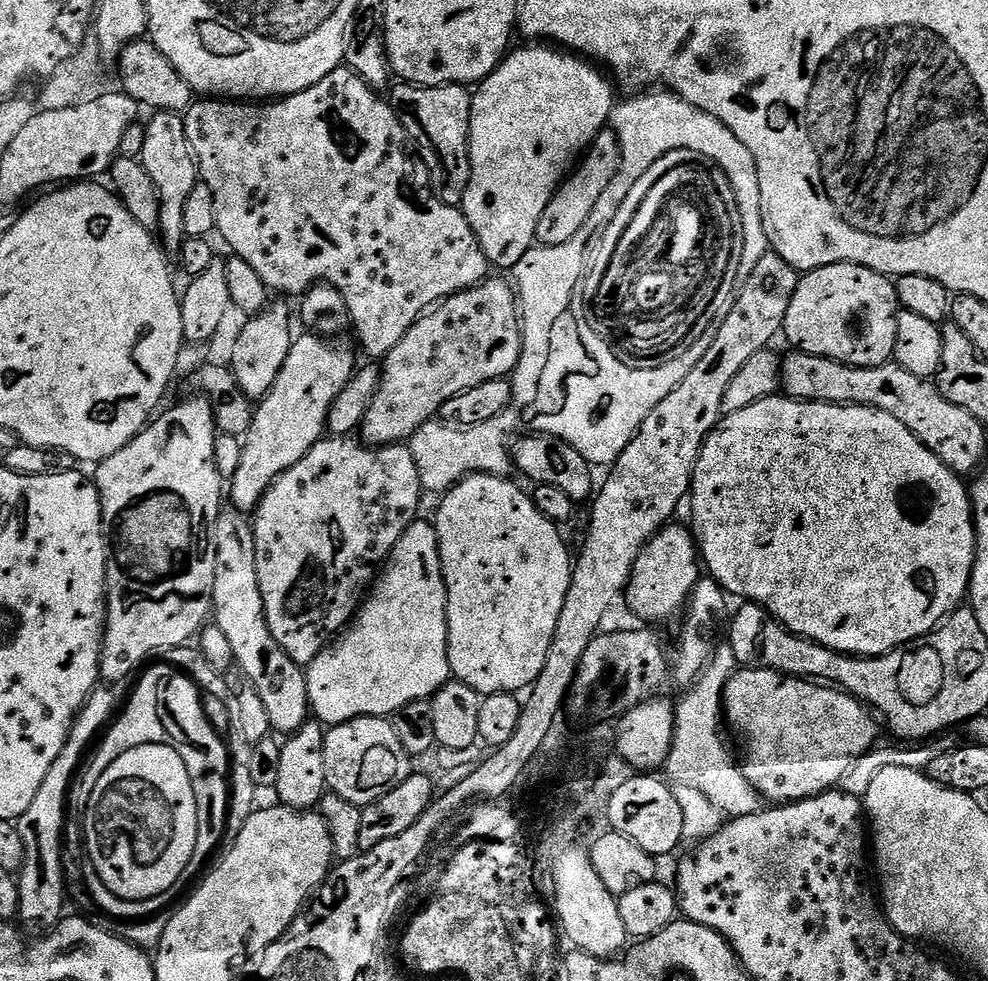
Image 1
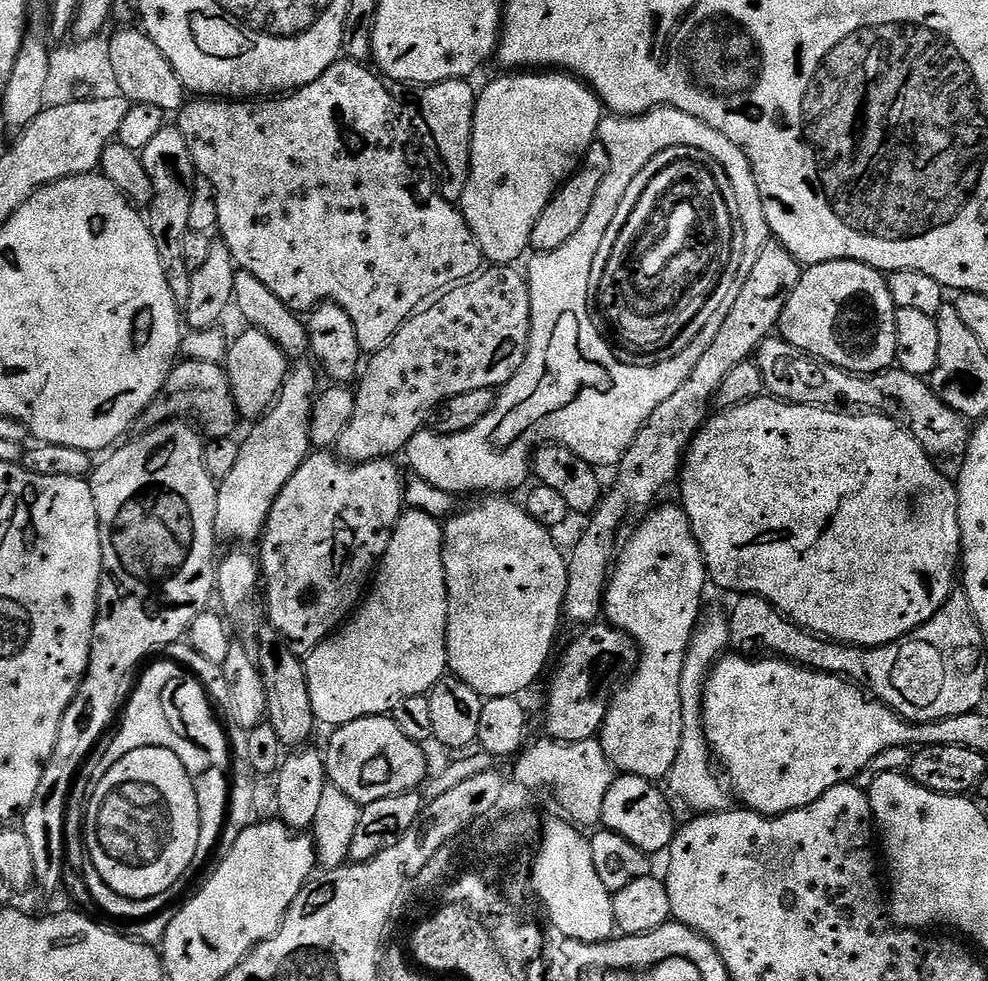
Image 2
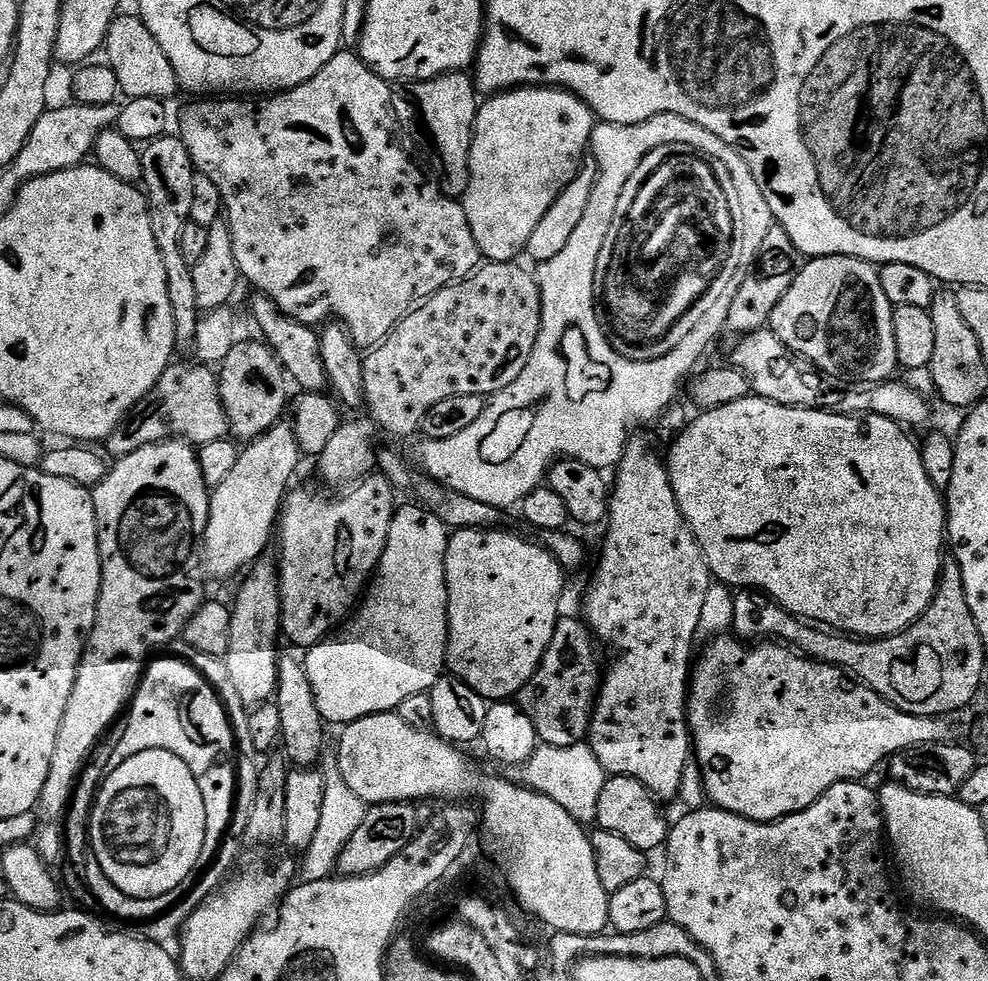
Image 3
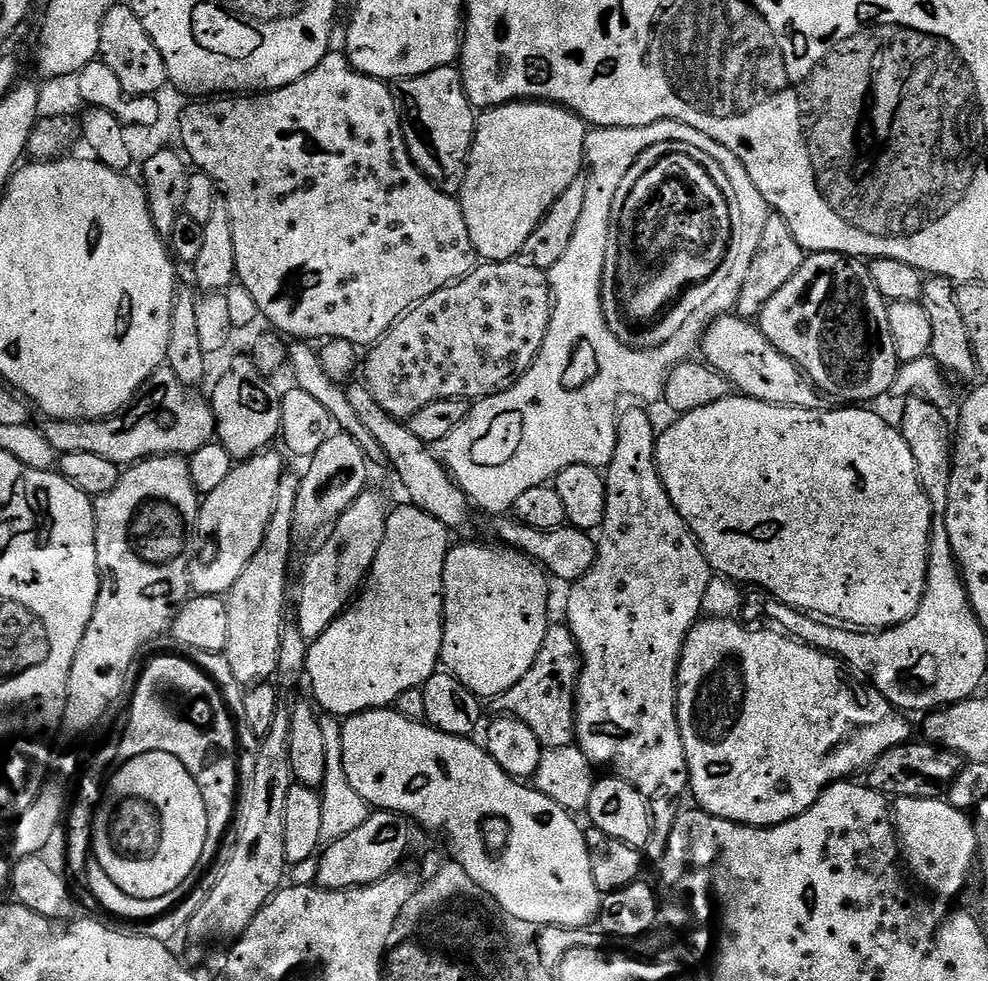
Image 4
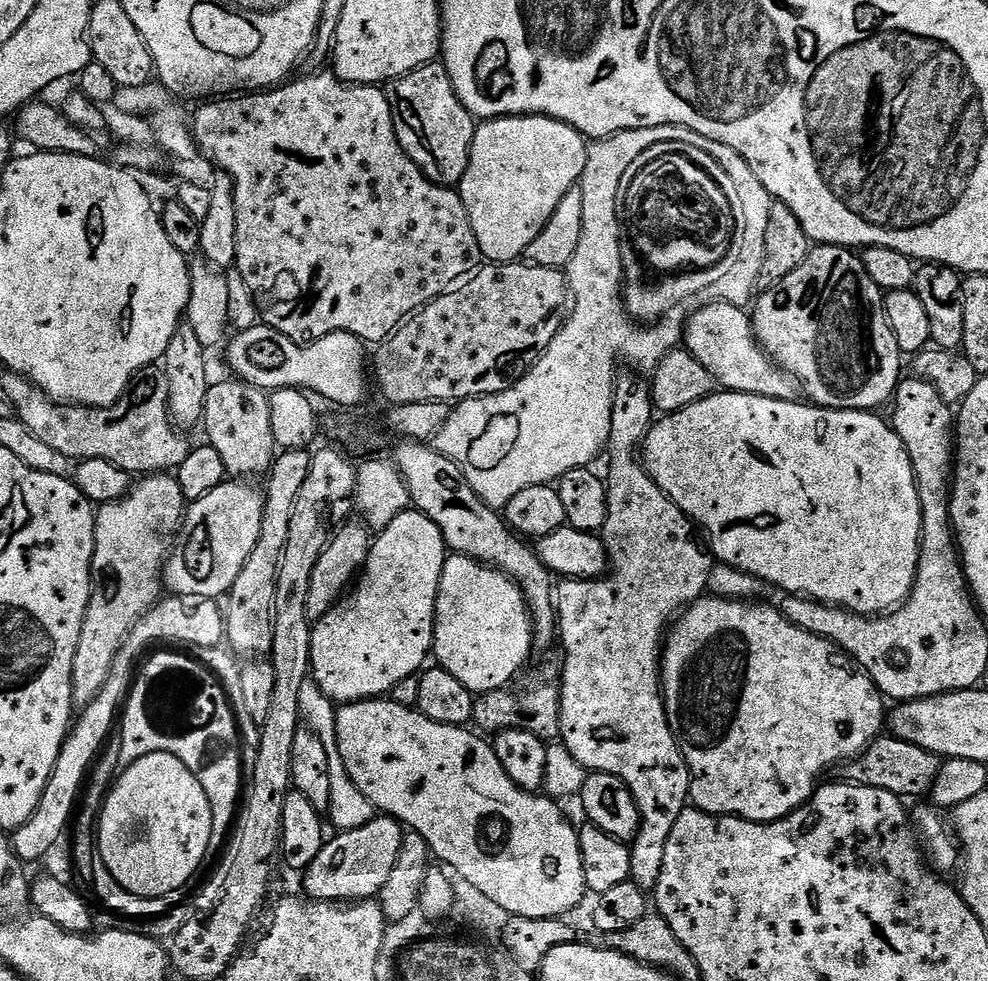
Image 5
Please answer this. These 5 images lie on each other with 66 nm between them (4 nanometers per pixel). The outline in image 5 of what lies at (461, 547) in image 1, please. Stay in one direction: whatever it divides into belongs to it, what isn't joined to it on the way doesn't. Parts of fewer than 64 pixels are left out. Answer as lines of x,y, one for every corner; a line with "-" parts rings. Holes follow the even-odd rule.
449,555
438,586
432,650
435,663
473,694
507,689
534,653
532,614
519,584
491,564

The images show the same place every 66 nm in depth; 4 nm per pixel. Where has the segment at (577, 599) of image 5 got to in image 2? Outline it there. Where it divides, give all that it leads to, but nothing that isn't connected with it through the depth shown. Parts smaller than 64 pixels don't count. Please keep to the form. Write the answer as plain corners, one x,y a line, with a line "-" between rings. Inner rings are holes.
675,503
663,504
653,507
637,523
641,524
629,534
628,541
619,545
608,577
608,587
604,590
602,609
607,623
629,636
639,648
640,662
631,673
627,681
629,684
625,683
613,695
608,713
600,725
598,739
617,773
640,776
653,782
663,781
667,777
670,766
674,766
674,758
678,758
678,746
682,746
682,670
692,641
692,631
702,615
700,603
704,600
704,587
710,584
704,555
694,538
690,522
684,516
684,509

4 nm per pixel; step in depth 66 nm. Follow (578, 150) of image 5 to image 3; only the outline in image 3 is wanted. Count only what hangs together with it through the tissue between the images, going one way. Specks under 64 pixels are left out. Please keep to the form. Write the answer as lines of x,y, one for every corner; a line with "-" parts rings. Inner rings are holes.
513,88
507,92
489,95
485,100
488,101
485,104
483,101
476,113
476,131
472,134
468,185
464,191
462,203
466,214
466,222
470,222
470,230
474,234
474,242
478,242
481,257
488,262
507,264
515,261
517,259
516,255
519,252
521,255
527,249
530,234
534,234
534,229
538,227
538,222
542,222
546,210
550,210
550,206
554,206
554,198
558,198
558,194
562,194
562,190
566,190
566,186
570,186
570,182
580,172
586,160
586,153
592,143
594,117
591,110
573,92
562,88

